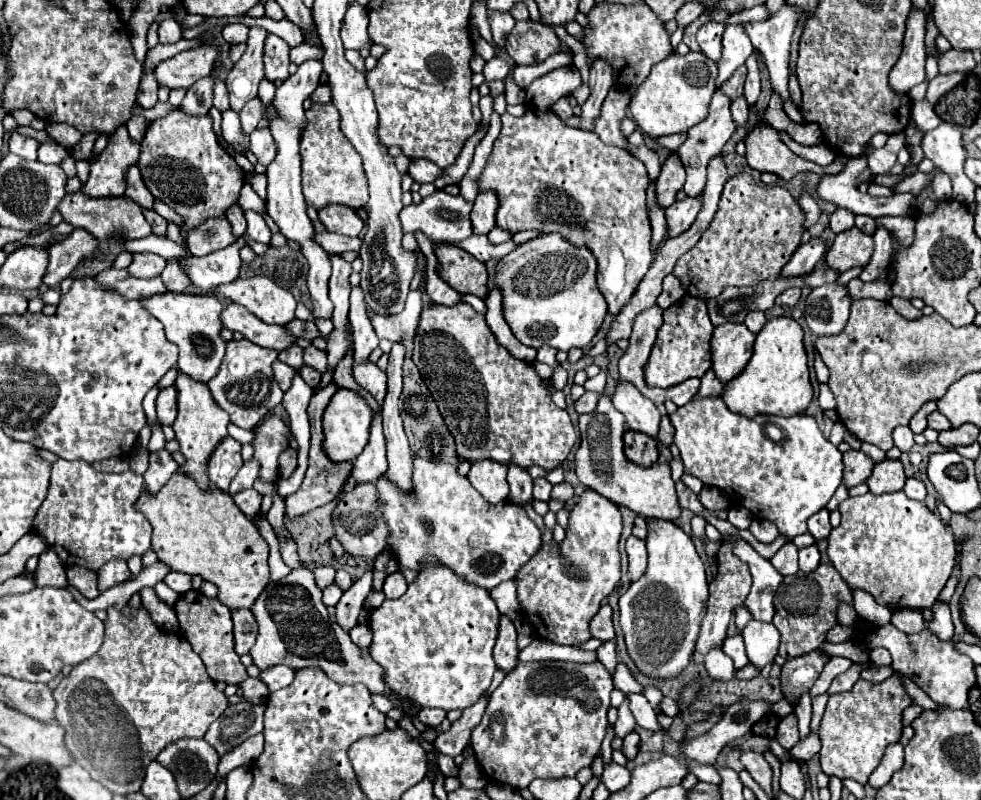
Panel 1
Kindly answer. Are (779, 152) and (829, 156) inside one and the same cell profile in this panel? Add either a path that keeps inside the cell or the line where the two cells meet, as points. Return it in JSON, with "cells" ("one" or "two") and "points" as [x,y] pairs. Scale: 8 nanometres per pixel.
{"cells":"two","points":[[779,131],[781,140],[797,156],[805,158],[809,162],[828,166],[837,158]]}

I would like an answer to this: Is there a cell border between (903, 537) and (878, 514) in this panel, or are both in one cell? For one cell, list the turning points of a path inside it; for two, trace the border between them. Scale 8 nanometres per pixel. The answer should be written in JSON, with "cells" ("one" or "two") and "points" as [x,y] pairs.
{"cells":"one","points":[[887,528]]}

